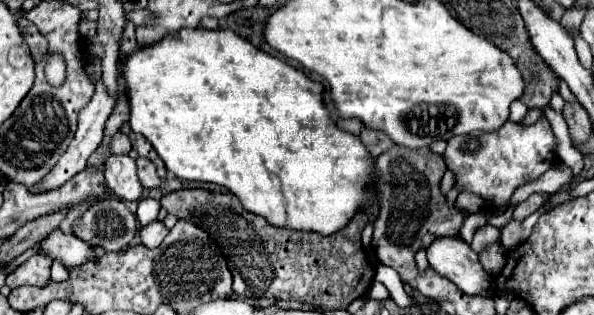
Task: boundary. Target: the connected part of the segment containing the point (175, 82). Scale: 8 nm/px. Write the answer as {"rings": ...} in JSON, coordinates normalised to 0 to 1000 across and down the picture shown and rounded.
{"rings":[[[305,89],[305,102],[295,102],[291,114],[278,114],[278,127],[268,127],[264,140],[231,146],[221,171],[210,171],[200,190],[200,216],[204,216],[200,241],[210,254],[210,273],[214,273],[221,413],[231,425],[241,425],[258,457],[258,470],[278,514],[281,540],[291,546],[298,565],[379,590],[406,635],[412,667],[433,673],[453,711],[476,717],[476,724],[497,724],[497,730],[524,730],[524,737],[537,737],[547,749],[574,730],[604,660],[611,660],[625,641],[628,622],[614,597],[621,584],[628,584],[628,552],[631,552],[628,521],[631,514],[601,432],[574,419],[561,394],[551,349],[544,343],[544,267],[517,248],[507,222],[493,216],[490,203],[483,203],[463,178],[453,178],[443,159],[433,159],[423,133],[409,127],[396,102],[345,95],[345,89]]]}

